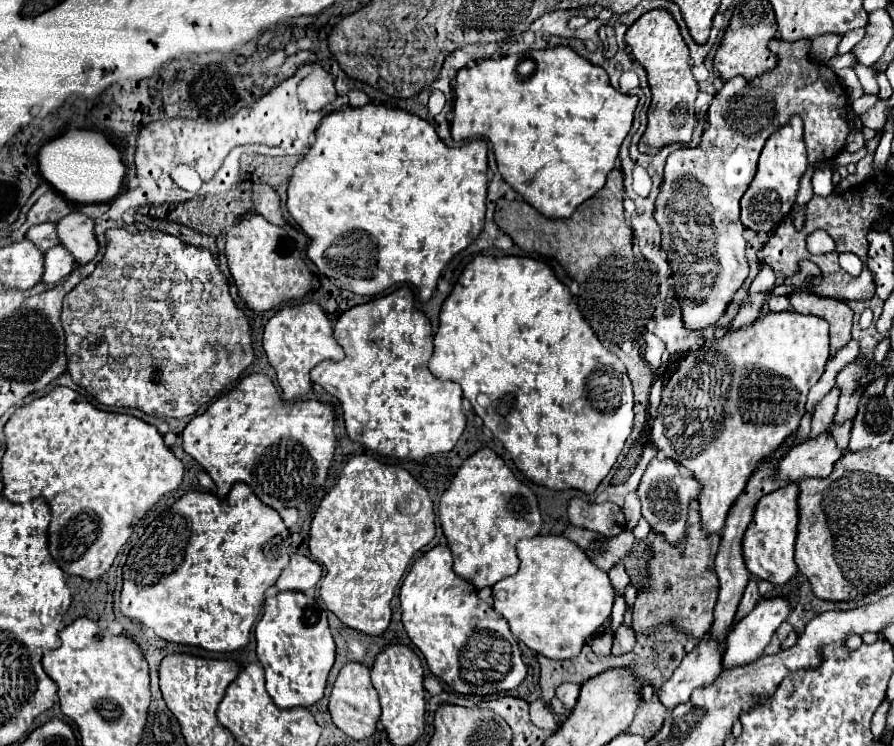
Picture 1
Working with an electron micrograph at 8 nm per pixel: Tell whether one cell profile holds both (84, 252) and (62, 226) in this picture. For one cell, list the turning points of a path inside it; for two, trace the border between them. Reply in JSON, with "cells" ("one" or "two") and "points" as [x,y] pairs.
{"cells":"one","points":[[76,246]]}

